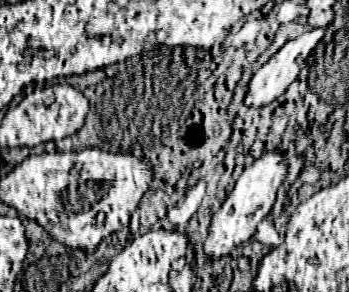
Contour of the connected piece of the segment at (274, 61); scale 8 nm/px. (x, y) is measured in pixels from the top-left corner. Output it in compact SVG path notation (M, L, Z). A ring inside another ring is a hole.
M315 28L315 30L307 30L303 36L299 36L299 38L295 38L295 40L289 40L275 56L271 56L255 74L253 74L253 78L249 80L249 90L247 90L247 94L245 94L245 106L249 106L249 108L261 108L261 106L265 106L265 104L269 104L269 102L273 102L275 98L279 98L285 90L287 90L287 86L297 78L297 74L299 74L299 70L305 66L305 60L307 60L307 56L309 56L309 52L317 46L317 42L325 36L325 30L327 28Z

